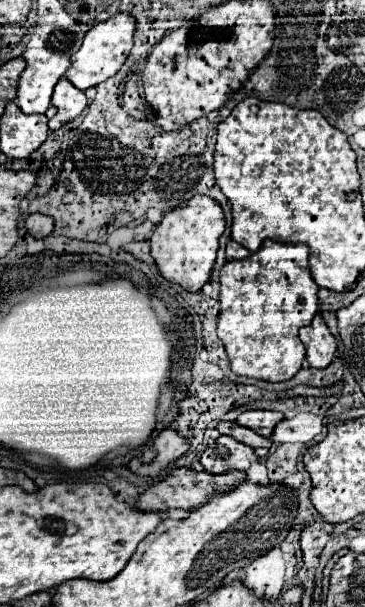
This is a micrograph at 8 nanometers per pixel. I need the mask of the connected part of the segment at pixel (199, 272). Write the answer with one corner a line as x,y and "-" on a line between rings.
194,196
186,206
166,212
150,238
150,254
158,266
158,272
166,280
180,284
184,290
198,292
210,280
224,226
226,220
222,208
208,196

